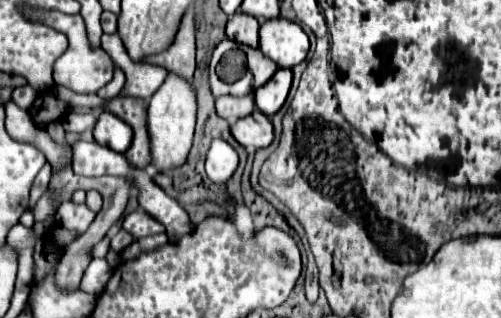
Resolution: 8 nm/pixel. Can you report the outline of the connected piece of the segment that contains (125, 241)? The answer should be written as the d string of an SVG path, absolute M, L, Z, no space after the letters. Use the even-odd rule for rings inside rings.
M120 229L114 237L112 237L112 241L110 241L110 249L114 251L114 253L120 253L124 247L128 247L132 243L132 237L128 237L128 233L124 233L124 229Z

